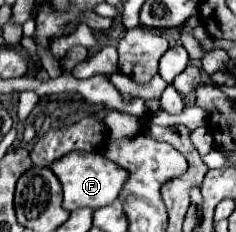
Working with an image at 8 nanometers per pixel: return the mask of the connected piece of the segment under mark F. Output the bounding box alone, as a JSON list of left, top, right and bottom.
[50,152,128,212]

